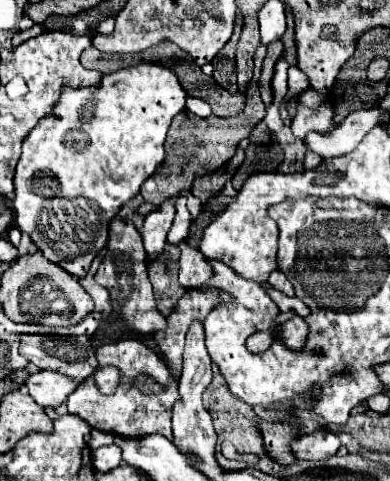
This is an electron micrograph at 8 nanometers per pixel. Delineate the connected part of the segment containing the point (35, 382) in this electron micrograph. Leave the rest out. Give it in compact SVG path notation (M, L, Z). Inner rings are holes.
M39 371L27 379L29 395L43 407L57 409L77 389L77 383L55 371Z

